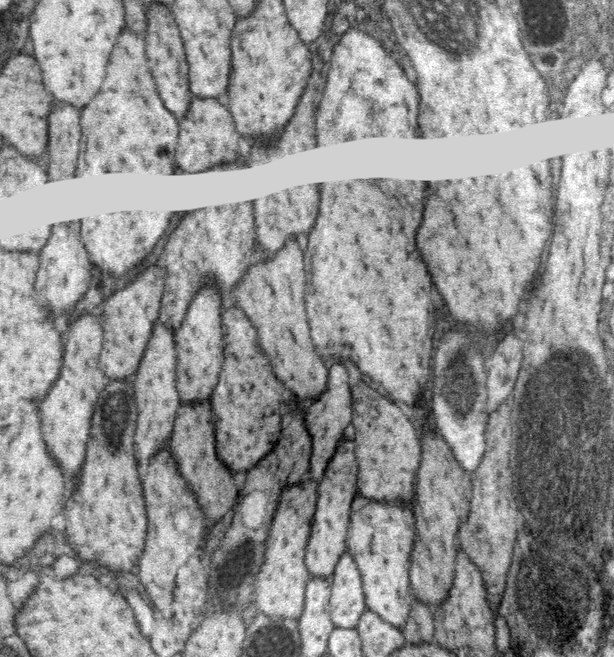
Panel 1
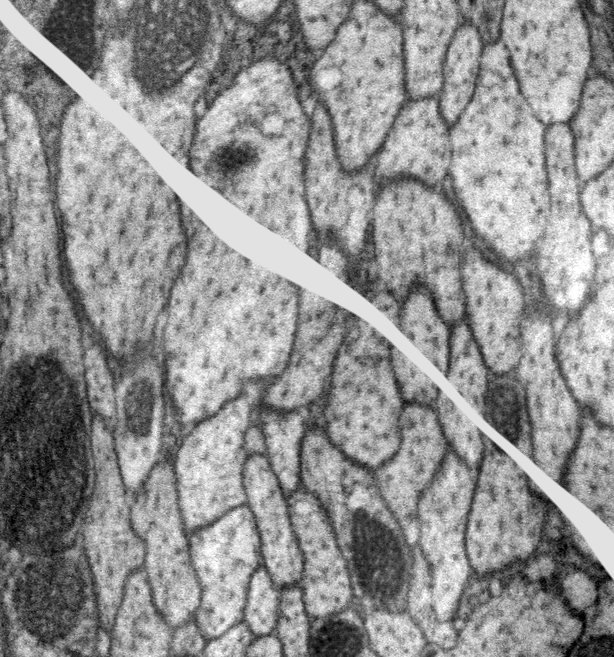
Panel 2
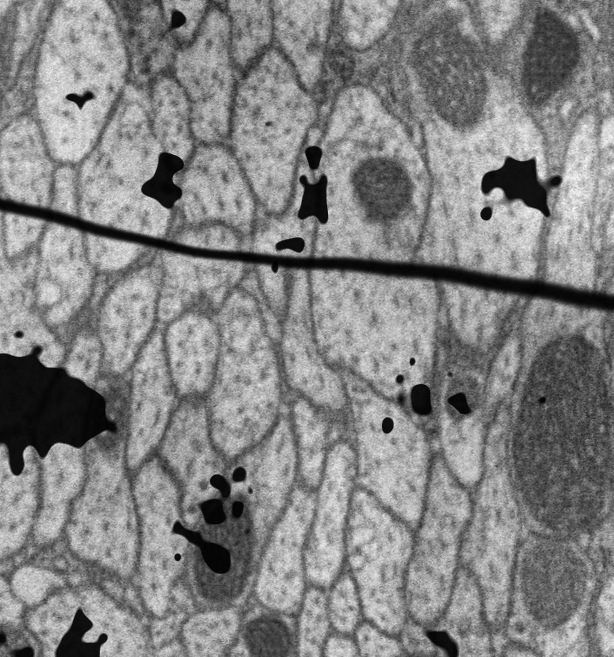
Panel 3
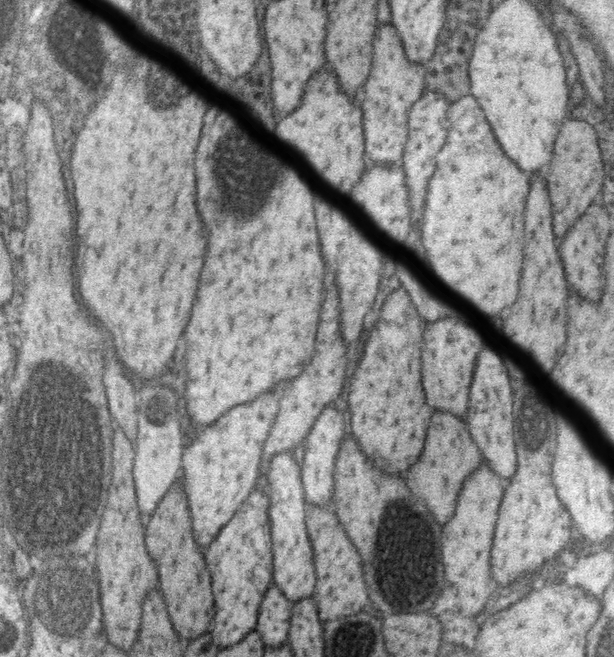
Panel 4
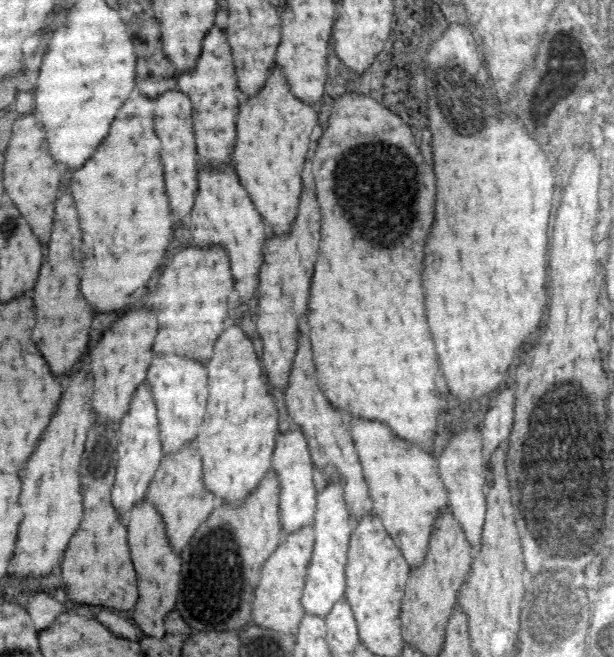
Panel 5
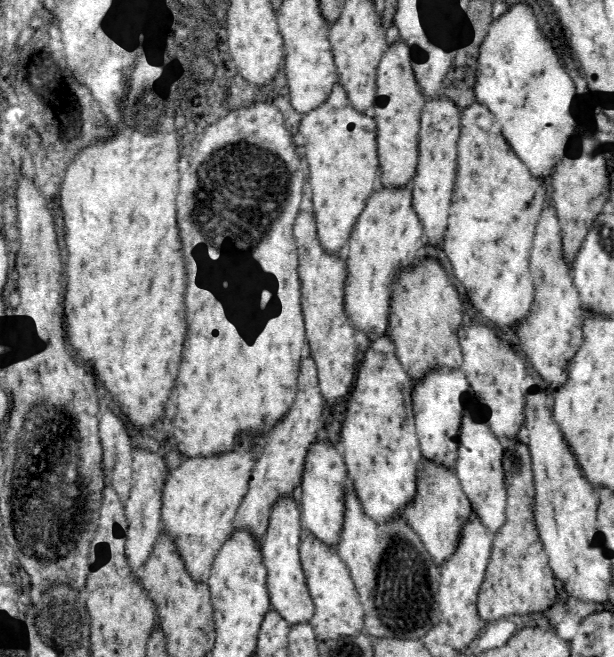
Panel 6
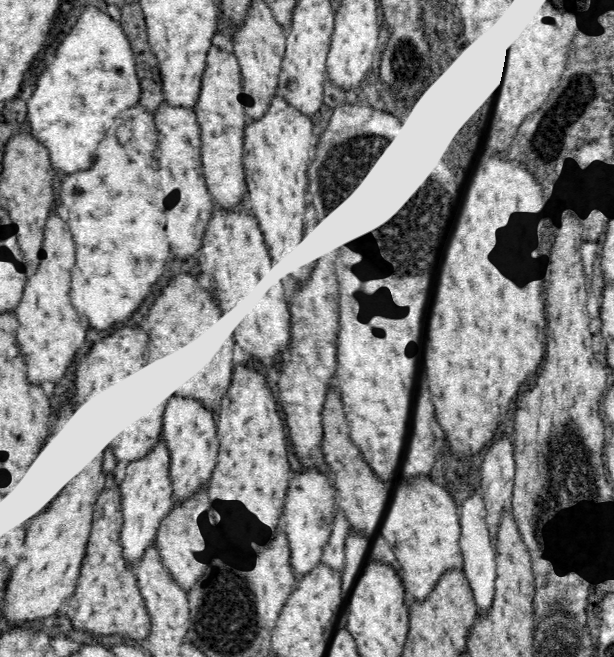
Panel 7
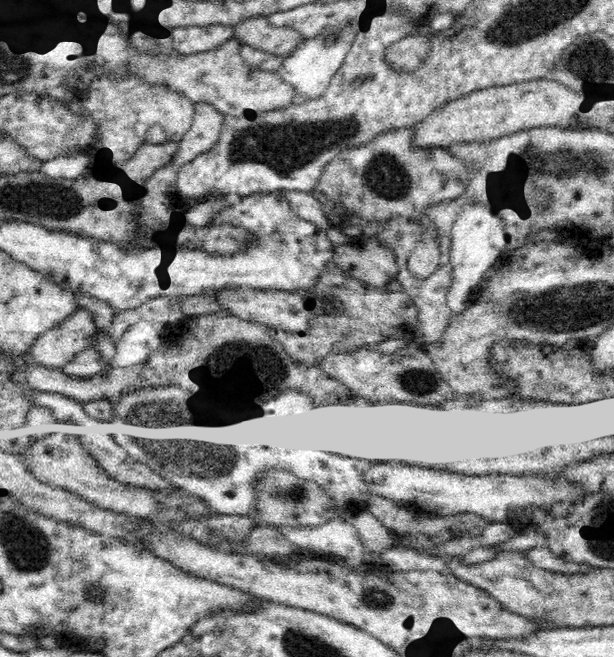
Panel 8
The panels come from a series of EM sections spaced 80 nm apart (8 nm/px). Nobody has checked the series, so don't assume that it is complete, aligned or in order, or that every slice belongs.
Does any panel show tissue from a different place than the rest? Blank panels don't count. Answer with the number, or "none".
8

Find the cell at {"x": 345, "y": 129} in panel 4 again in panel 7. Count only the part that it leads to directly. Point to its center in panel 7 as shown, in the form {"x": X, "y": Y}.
{"x": 277, "y": 152}

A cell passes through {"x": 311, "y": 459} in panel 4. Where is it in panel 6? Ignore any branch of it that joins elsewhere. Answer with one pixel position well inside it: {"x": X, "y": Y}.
{"x": 322, "y": 480}

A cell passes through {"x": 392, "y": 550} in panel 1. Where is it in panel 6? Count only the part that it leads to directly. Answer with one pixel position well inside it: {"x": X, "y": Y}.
{"x": 237, "y": 580}

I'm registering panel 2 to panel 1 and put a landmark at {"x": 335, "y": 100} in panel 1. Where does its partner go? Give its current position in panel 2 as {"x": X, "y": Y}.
{"x": 286, "y": 109}

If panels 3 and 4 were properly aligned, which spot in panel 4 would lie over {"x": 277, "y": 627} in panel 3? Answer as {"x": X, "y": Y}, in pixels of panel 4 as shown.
{"x": 342, "y": 625}

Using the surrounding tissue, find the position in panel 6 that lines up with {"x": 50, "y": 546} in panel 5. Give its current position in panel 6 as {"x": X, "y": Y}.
{"x": 563, "y": 546}

